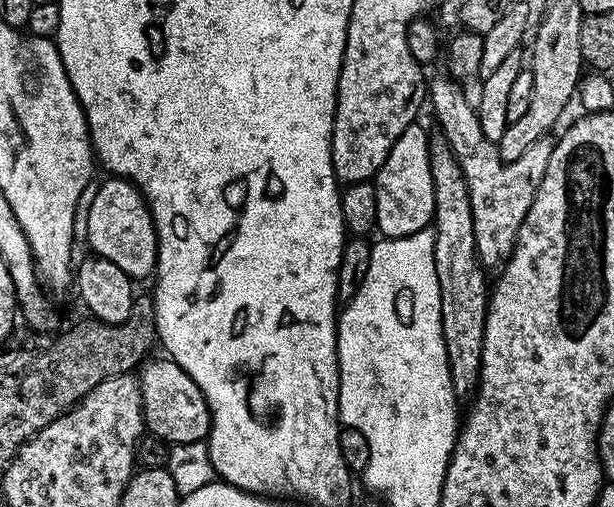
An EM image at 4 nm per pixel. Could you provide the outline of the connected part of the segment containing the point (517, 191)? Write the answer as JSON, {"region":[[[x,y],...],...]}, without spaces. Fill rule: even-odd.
{"region":[[[438,64],[434,68],[431,74],[429,71],[424,82],[428,91],[428,106],[434,109],[434,116],[442,128],[441,137],[452,148],[460,164],[460,172],[464,172],[464,180],[468,184],[468,200],[472,206],[472,232],[476,236],[478,258],[483,267],[501,268],[506,265],[514,250],[520,224],[524,224],[524,216],[528,216],[532,200],[536,200],[540,180],[544,180],[548,160],[552,160],[555,139],[547,136],[536,140],[536,144],[532,144],[528,152],[524,152],[524,156],[520,156],[520,160],[515,162],[490,162],[492,143],[482,137],[478,112],[464,101],[461,81],[451,76],[445,65]]]}

